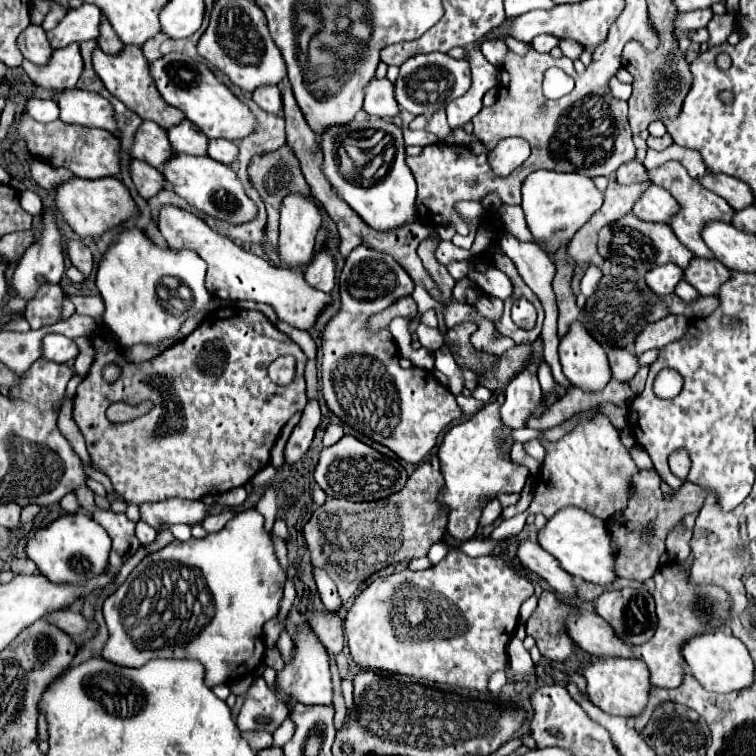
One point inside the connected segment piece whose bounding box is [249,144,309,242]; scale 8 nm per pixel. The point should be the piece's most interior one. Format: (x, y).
(274, 175)

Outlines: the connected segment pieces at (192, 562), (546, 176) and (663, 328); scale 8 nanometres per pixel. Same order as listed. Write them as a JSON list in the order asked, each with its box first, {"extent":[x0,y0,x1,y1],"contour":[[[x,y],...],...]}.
[{"extent":[103,510,287,688],"contour":[[[245,510],[241,514],[237,514],[233,520],[229,520],[225,524],[225,528],[217,534],[209,534],[203,540],[191,538],[187,542],[179,542],[173,540],[171,544],[167,544],[163,550],[153,552],[149,556],[145,556],[137,568],[127,576],[127,580],[119,586],[119,590],[115,594],[111,594],[105,604],[103,604],[103,616],[109,628],[109,640],[103,648],[103,658],[119,664],[119,666],[129,666],[129,668],[141,668],[143,664],[147,664],[153,658],[197,658],[205,668],[207,668],[207,676],[205,676],[205,684],[209,688],[217,686],[217,684],[229,684],[235,682],[247,674],[253,674],[257,670],[257,666],[263,662],[265,656],[265,642],[263,642],[263,624],[279,614],[281,608],[281,598],[283,598],[283,584],[285,584],[287,576],[283,572],[283,568],[277,562],[277,556],[273,552],[273,544],[269,534],[263,530],[263,516],[257,510]]]},{"extent":[521,170,603,254],"contour":[[[537,170],[523,182],[523,202],[521,208],[527,218],[527,228],[533,240],[543,246],[549,254],[567,246],[575,232],[601,208],[603,194],[595,188],[593,180],[579,174],[565,174],[553,170]]]},{"extent":[635,316,689,354],"contour":[[[665,316],[659,322],[647,324],[641,336],[635,342],[635,354],[641,354],[651,348],[663,348],[665,344],[681,338],[687,330],[689,320],[685,316]]]}]

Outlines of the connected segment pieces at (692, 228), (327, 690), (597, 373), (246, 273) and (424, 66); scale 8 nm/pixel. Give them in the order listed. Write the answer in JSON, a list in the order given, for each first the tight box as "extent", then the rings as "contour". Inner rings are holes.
[{"extent":[649,162,733,258],"contour":[[[665,162],[659,168],[649,170],[649,178],[653,184],[665,188],[667,192],[671,192],[673,198],[679,200],[681,204],[681,212],[677,212],[677,216],[673,216],[673,220],[669,220],[671,230],[675,232],[675,236],[679,238],[681,244],[685,244],[695,256],[701,258],[711,258],[711,250],[705,246],[703,238],[701,238],[701,228],[709,222],[709,220],[723,220],[723,222],[731,222],[733,216],[733,208],[717,194],[709,192],[707,188],[703,188],[701,184],[697,184],[697,180],[693,180],[687,170],[679,164],[679,162]]]},{"extent":[277,624,333,706],"contour":[[[305,624],[299,626],[297,642],[295,642],[295,656],[281,672],[277,672],[277,682],[285,694],[297,694],[299,702],[303,702],[303,704],[323,704],[323,706],[333,704],[329,656],[327,656],[327,650],[323,648],[323,644],[319,642],[317,634],[313,634],[313,630],[309,626],[305,626]]]},{"extent":[559,320,611,390],"contour":[[[575,320],[569,326],[569,332],[561,336],[559,358],[567,380],[581,390],[601,390],[611,378],[605,350],[579,320]]]},{"extent":[157,206,331,330],"contour":[[[161,206],[157,226],[171,248],[191,248],[207,262],[205,288],[215,298],[233,300],[233,302],[253,300],[253,302],[269,304],[273,306],[279,320],[299,330],[309,330],[315,324],[315,318],[319,316],[323,306],[331,302],[331,296],[311,288],[303,280],[301,272],[291,270],[291,268],[271,266],[267,260],[259,258],[253,252],[243,250],[241,246],[231,242],[227,236],[211,230],[201,216],[191,214],[179,206]]]},{"extent":[395,52,471,116],"contour":[[[429,52],[421,56],[413,56],[401,64],[399,76],[395,82],[395,100],[397,104],[411,112],[413,116],[433,116],[443,110],[449,100],[463,96],[471,86],[471,70],[467,60],[455,60],[449,54]]]}]

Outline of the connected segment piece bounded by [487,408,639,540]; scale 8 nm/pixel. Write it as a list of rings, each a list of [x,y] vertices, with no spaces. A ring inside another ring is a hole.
[[[593,408],[591,416],[585,416],[585,412],[581,414],[583,418],[579,418],[575,428],[567,432],[559,442],[549,442],[545,436],[539,436],[539,442],[547,452],[541,464],[539,478],[543,480],[547,490],[539,498],[533,498],[529,510],[504,520],[487,539],[501,540],[519,534],[526,524],[528,515],[536,515],[537,512],[541,512],[545,518],[551,518],[557,510],[565,506],[577,506],[593,516],[607,520],[607,516],[611,516],[619,508],[625,508],[625,500],[629,500],[631,492],[629,478],[639,468],[631,460],[627,448],[619,442],[617,428],[611,424],[611,420],[605,416],[601,408]]]

